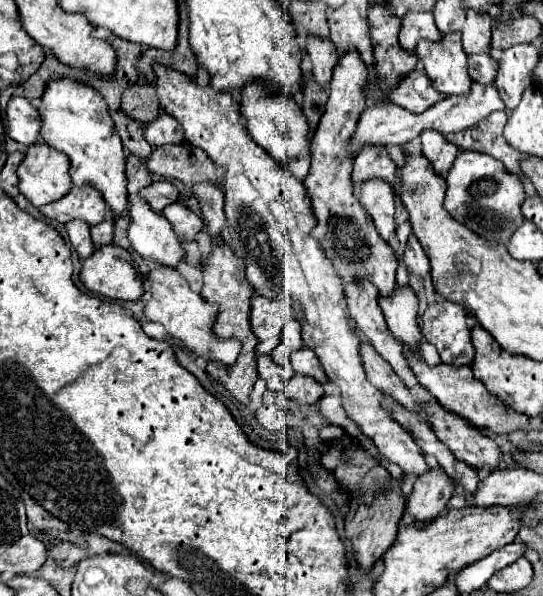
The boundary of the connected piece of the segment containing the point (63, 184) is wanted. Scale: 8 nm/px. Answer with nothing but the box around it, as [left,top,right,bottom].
[17,142,73,208]

